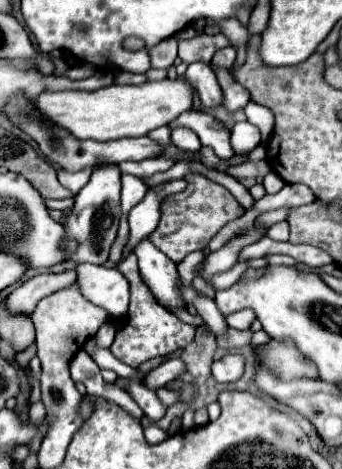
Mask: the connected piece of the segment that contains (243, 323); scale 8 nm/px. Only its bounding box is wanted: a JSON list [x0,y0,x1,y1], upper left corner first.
[226,311,256,329]

